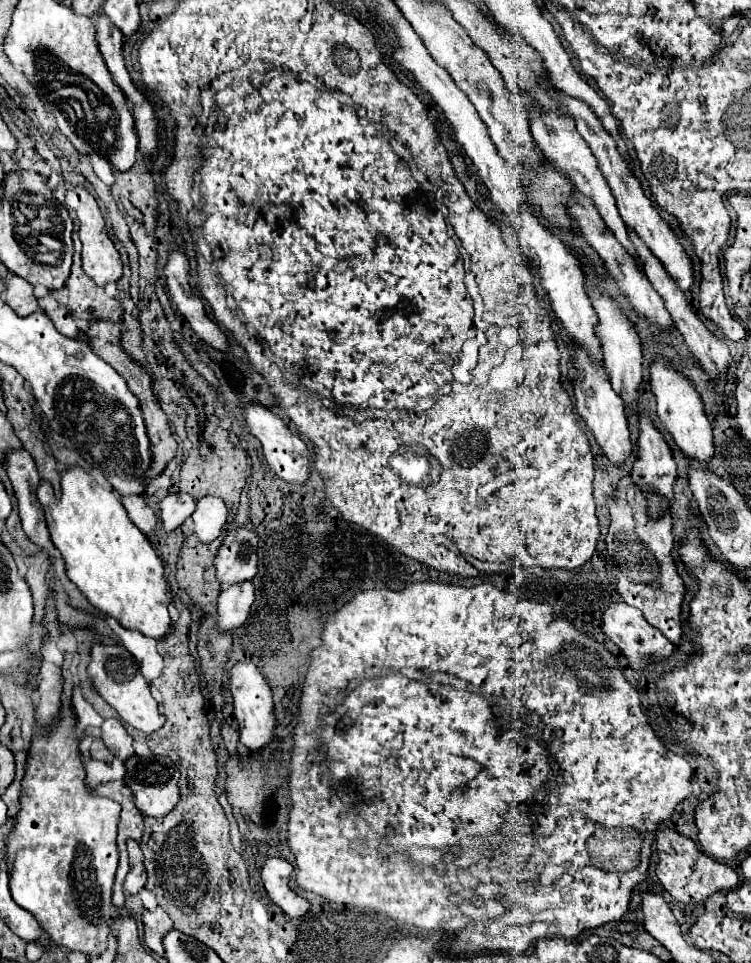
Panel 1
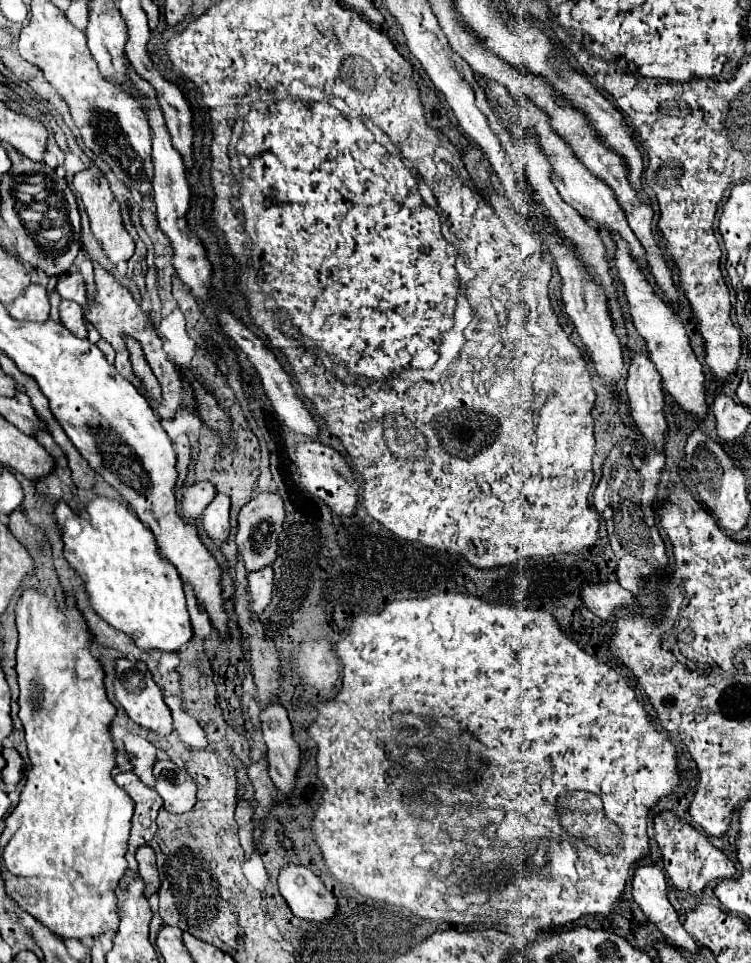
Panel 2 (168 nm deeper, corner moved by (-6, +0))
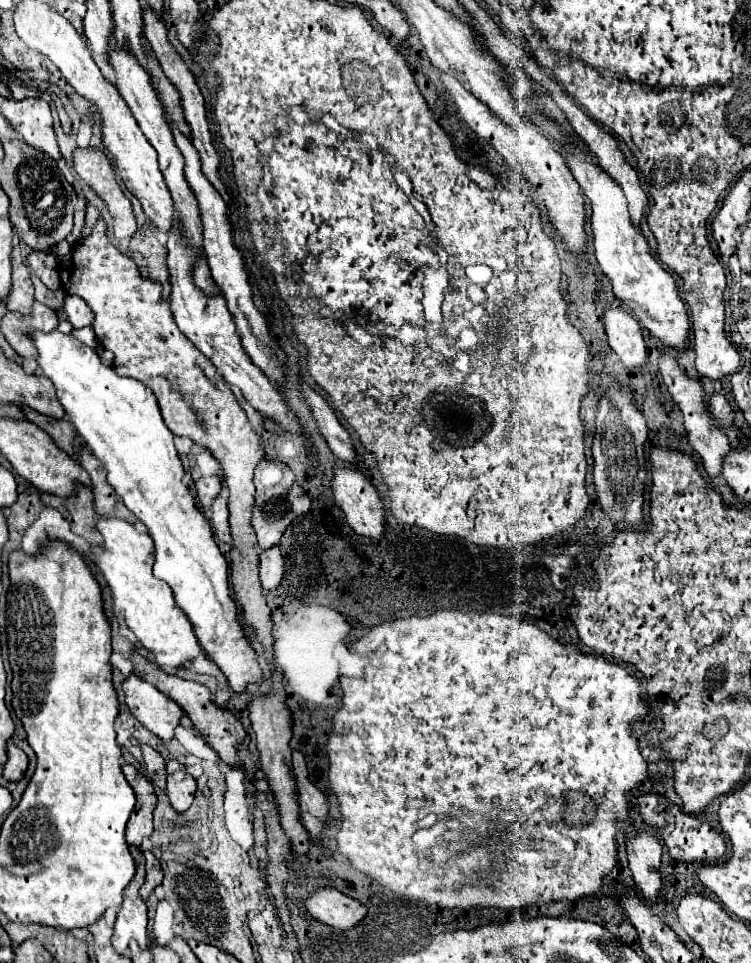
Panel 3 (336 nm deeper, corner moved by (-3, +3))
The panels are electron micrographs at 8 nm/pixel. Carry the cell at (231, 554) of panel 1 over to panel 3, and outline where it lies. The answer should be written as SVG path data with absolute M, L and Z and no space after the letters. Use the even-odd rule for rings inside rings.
M262 460L256 466L254 472L254 484L256 484L256 496L254 496L254 506L252 506L252 528L256 532L256 540L258 546L262 550L268 550L272 546L278 546L286 526L300 514L306 514L310 508L310 498L306 496L306 492L296 486L294 482L294 474L292 470L288 470L288 466L280 464L280 462L272 462L272 460Z

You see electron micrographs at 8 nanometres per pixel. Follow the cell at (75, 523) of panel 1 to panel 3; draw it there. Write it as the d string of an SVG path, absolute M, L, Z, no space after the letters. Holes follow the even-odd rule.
M100 516L98 530L104 536L102 546L90 546L90 560L98 568L100 576L106 580L112 596L114 616L122 616L126 626L136 636L138 646L142 646L156 664L180 668L186 660L192 660L200 652L194 628L188 616L180 610L174 600L170 586L152 574L154 566L154 544L148 534L136 532L136 528L118 516Z

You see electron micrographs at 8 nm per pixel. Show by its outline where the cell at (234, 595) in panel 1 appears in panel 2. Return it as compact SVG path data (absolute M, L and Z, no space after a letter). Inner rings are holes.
M267 565L261 571L253 571L247 575L249 579L249 595L253 599L251 607L253 613L261 613L269 603L271 603L271 595L273 595L273 567Z

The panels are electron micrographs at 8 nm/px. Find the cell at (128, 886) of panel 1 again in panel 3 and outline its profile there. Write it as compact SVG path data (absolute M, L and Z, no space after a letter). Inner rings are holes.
M144 852L144 858L146 858L146 880L140 888L140 896L146 900L154 892L154 888L162 884L162 870L160 870L160 862L152 852Z

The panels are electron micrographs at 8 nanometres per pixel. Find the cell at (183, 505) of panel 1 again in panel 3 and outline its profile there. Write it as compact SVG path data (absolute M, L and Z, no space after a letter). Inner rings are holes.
M206 476L196 482L196 498L202 508L210 508L212 500L220 494L222 480L218 476Z

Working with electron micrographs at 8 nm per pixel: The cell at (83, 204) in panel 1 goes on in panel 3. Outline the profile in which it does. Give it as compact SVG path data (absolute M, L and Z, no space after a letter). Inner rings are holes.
M92 148L74 150L74 170L78 178L88 184L106 204L110 216L114 218L116 240L132 238L136 232L136 220L132 214L130 200L122 194L120 184L114 178L112 164L104 152Z

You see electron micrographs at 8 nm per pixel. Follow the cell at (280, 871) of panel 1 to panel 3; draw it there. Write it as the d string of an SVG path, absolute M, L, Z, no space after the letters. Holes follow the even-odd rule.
M330 886L308 892L304 898L304 908L314 920L320 920L340 930L350 930L366 916L366 906Z

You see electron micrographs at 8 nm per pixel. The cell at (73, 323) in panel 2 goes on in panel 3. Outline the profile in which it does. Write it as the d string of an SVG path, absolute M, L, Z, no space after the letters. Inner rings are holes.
M66 296L64 298L64 312L68 316L68 322L72 324L72 328L84 328L90 326L94 320L92 310L86 306L86 302L78 296Z

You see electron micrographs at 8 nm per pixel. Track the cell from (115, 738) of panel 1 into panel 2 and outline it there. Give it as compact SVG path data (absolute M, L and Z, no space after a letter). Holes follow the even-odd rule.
M129 733L125 739L125 749L129 755L129 761L133 763L133 773L149 787L155 787L155 777L153 777L153 765L157 761L157 747L139 735Z

